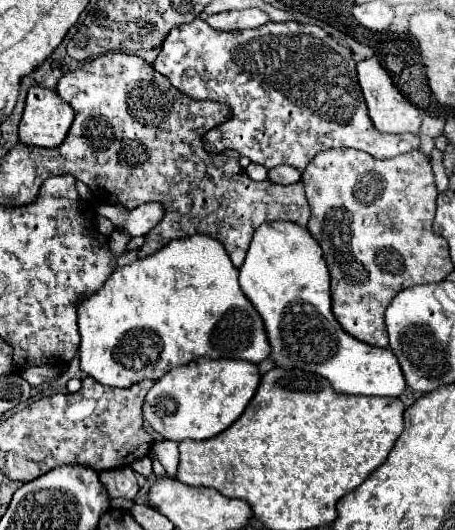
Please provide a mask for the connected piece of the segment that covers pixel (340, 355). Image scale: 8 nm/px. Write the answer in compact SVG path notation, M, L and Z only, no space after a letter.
M292 222L262 224L240 268L240 288L264 322L270 358L278 368L298 368L326 378L336 394L400 396L406 388L390 348L374 348L350 336L332 312L330 274L322 248L306 228Z

